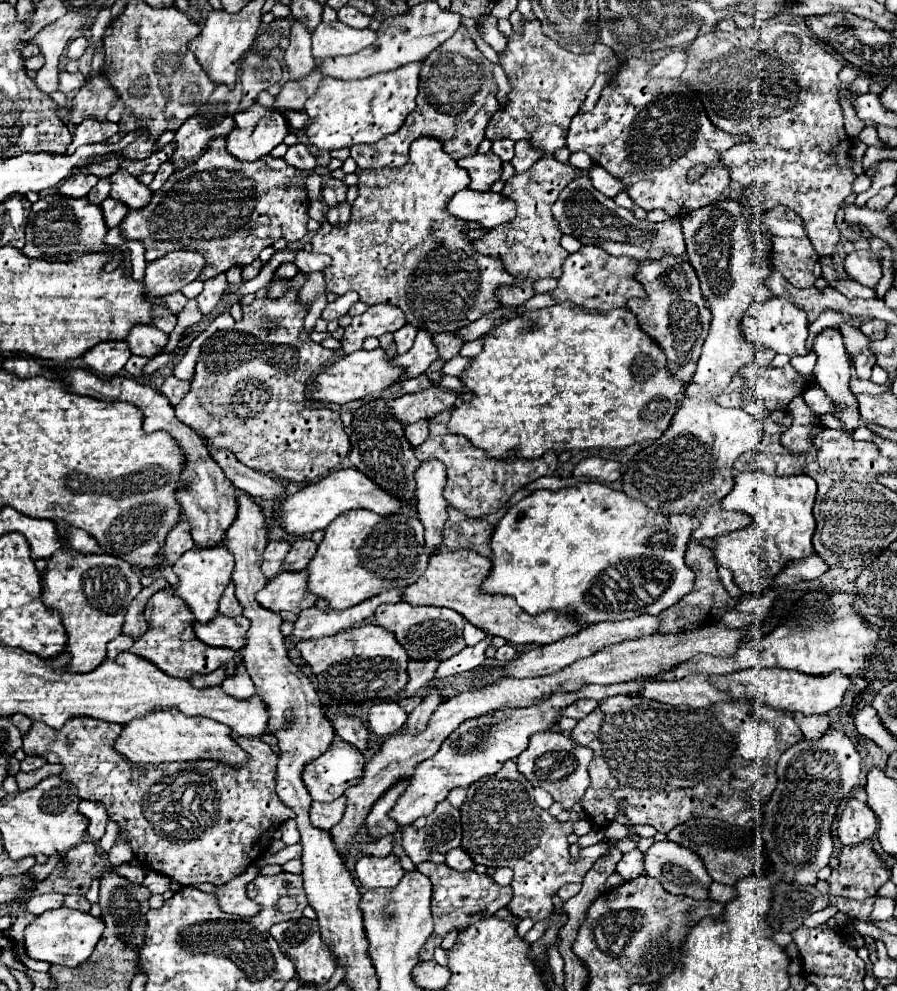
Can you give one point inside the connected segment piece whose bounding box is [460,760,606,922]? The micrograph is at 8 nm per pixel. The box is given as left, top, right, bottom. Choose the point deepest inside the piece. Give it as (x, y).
(502, 826)

